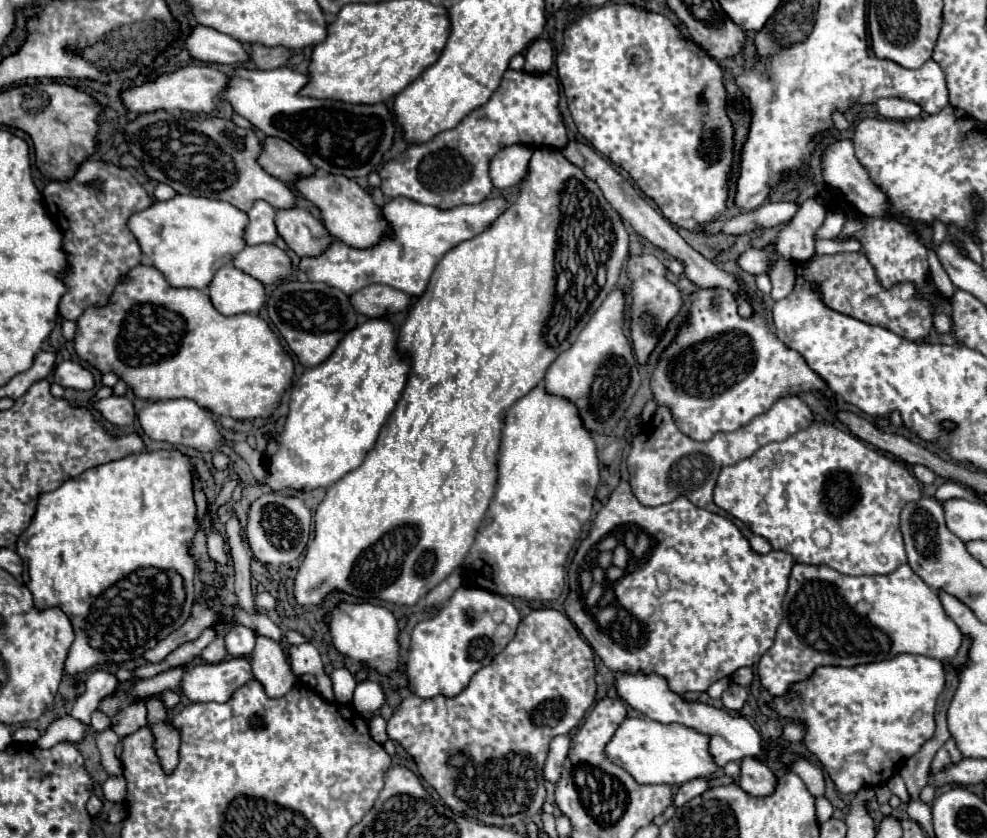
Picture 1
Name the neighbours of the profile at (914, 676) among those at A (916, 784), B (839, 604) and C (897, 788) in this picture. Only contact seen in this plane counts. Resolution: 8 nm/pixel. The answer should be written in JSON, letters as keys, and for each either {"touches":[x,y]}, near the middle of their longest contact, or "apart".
{"A":{"touches":[934,720]},"B":{"touches":[859,664]},"C":{"touches":[891,777]}}

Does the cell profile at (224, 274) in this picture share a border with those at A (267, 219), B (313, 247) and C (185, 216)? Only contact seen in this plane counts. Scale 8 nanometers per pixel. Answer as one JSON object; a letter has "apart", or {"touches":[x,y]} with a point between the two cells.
{"A":"apart","B":"apart","C":{"touches":[215,274]}}

